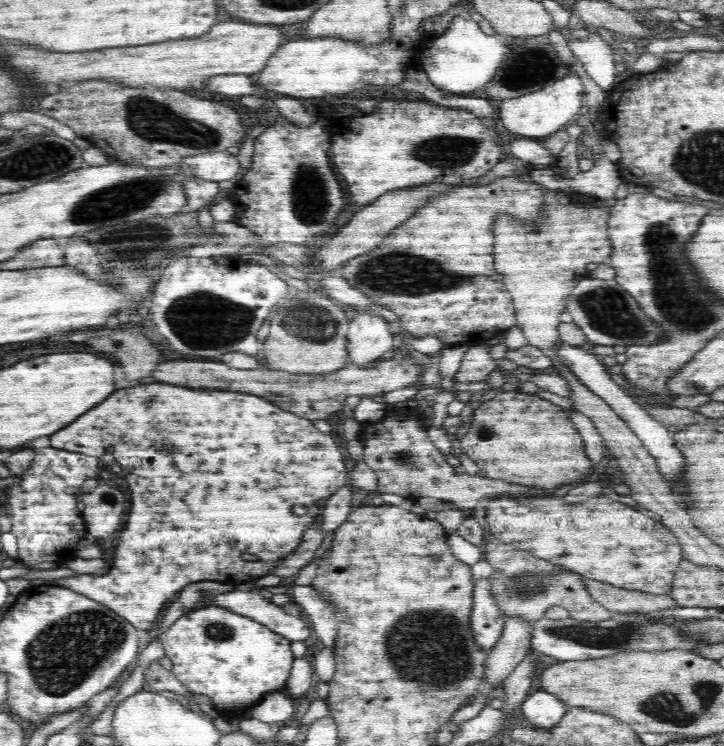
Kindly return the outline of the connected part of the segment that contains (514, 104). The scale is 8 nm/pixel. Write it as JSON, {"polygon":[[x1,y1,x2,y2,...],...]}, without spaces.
{"polygon":[[571,72,560,80,554,81,538,92,530,92,518,98,495,103,496,113,503,130,518,134,520,137,534,139,548,136,566,128,584,108,584,86,576,72]]}

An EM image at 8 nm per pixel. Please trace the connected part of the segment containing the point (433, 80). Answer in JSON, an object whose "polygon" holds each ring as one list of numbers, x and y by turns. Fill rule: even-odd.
{"polygon":[[454,17,452,22,446,32,431,40,428,48,423,52,421,66,426,71,428,82,454,94,484,88,506,60,509,50,508,46,504,46,504,42,507,41,498,34,486,35,482,32,477,17,470,20]]}

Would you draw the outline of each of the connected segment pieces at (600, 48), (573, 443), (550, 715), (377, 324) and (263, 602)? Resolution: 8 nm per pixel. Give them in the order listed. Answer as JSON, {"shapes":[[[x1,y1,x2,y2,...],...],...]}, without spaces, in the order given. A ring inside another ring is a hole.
{"shapes":[[[598,33,590,34,586,39,574,39,569,36,567,45,572,54,580,60,588,76,602,89,609,90,616,78,616,64,613,49]],[[503,391,473,412,467,433,458,440,459,448,478,464,488,478,532,488,558,488,580,480,592,466,584,454,583,440,576,432,577,428,572,426,569,414,570,410,566,411,537,394]],[[533,689,521,705,521,717,538,728,555,727,566,716,569,708,554,694,541,689]],[[365,312,359,314,349,321,349,329,347,336,347,355,350,363,358,365,362,368,369,368,380,362,382,354,386,354,388,350,395,348,392,345,394,333,389,329,389,323,384,318]],[[235,589,227,594,208,596,202,606,218,606,229,612,250,617,293,642,305,643,314,634,313,629,300,617,286,614,282,608,258,593]]]}

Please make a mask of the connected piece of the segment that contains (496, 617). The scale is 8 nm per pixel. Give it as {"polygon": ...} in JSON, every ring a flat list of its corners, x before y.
{"polygon":[[482,578,474,584,474,606,471,625,474,641,482,651,490,651,500,640,507,617,502,615,496,599,492,597,491,578]]}

